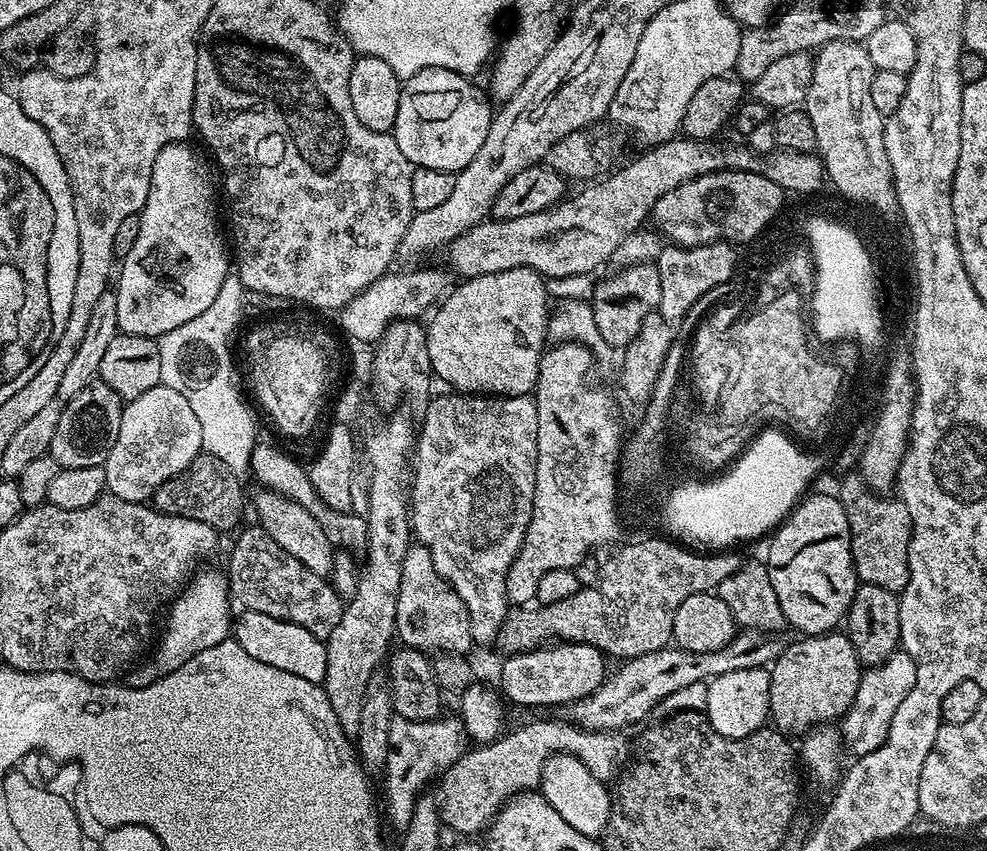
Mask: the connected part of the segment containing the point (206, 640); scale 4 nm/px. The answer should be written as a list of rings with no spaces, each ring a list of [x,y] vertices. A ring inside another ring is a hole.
[[[212,568],[199,572],[189,579],[180,589],[180,595],[171,601],[168,633],[161,638],[160,649],[151,653],[152,661],[149,664],[141,663],[127,673],[126,681],[132,687],[129,689],[139,690],[142,686],[178,670],[178,666],[182,666],[182,662],[190,662],[194,654],[202,654],[202,650],[218,646],[218,642],[229,639],[234,628],[234,604],[230,599],[227,575],[223,571],[215,572]]]

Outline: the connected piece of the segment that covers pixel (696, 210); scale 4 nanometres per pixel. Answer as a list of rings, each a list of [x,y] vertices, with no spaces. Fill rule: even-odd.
[[[711,172],[662,194],[652,208],[650,224],[665,241],[681,248],[717,242],[741,246],[779,214],[784,199],[784,189],[757,172]]]

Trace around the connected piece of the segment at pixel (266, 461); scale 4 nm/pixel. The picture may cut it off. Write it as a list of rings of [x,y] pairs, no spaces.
[[[264,442],[257,443],[252,450],[250,459],[250,469],[261,480],[263,487],[269,492],[276,492],[280,496],[290,498],[294,502],[298,502],[298,506],[306,506],[306,510],[310,510],[310,514],[314,514],[314,518],[318,518],[318,526],[322,526],[326,538],[330,538],[333,549],[347,550],[353,554],[364,554],[368,551],[368,521],[363,515],[356,516],[355,511],[338,512],[330,510],[330,506],[326,506],[322,502],[322,498],[318,498],[318,494],[314,490],[314,486],[308,477],[308,469],[302,463],[299,464],[292,456],[287,456],[284,452],[279,452],[276,448]]]

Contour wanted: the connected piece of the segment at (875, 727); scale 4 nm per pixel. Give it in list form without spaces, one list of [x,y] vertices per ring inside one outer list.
[[[898,650],[890,659],[863,671],[856,691],[856,700],[851,703],[840,726],[843,743],[847,749],[850,748],[853,757],[864,756],[882,746],[890,730],[890,720],[894,718],[894,710],[898,710],[902,698],[910,694],[916,677],[917,668],[903,650]]]

